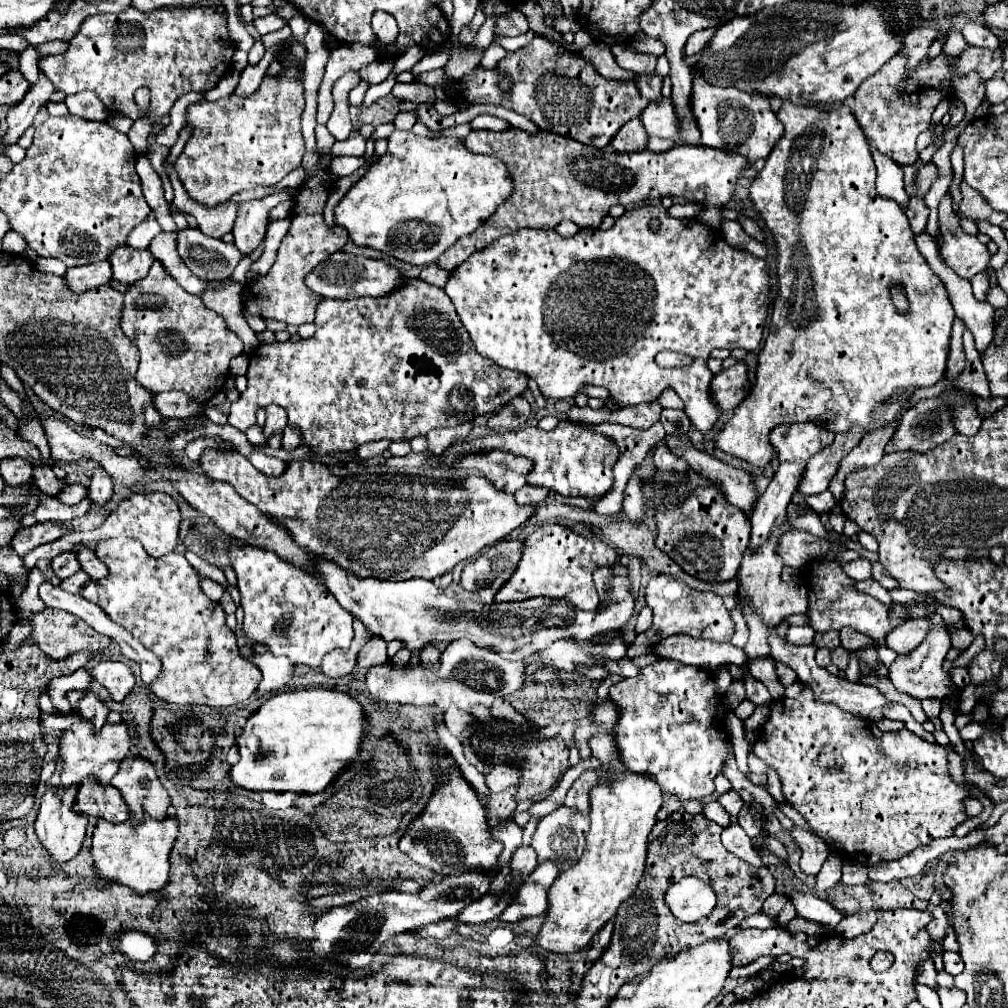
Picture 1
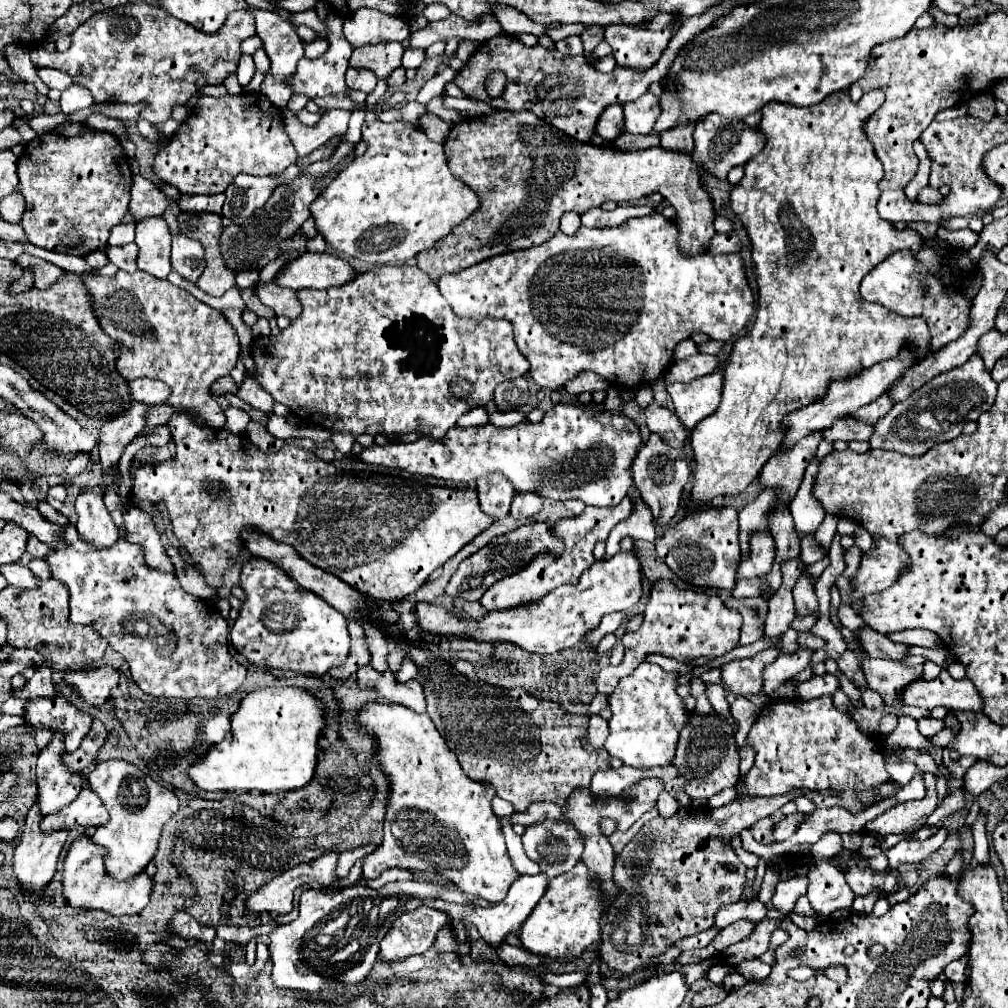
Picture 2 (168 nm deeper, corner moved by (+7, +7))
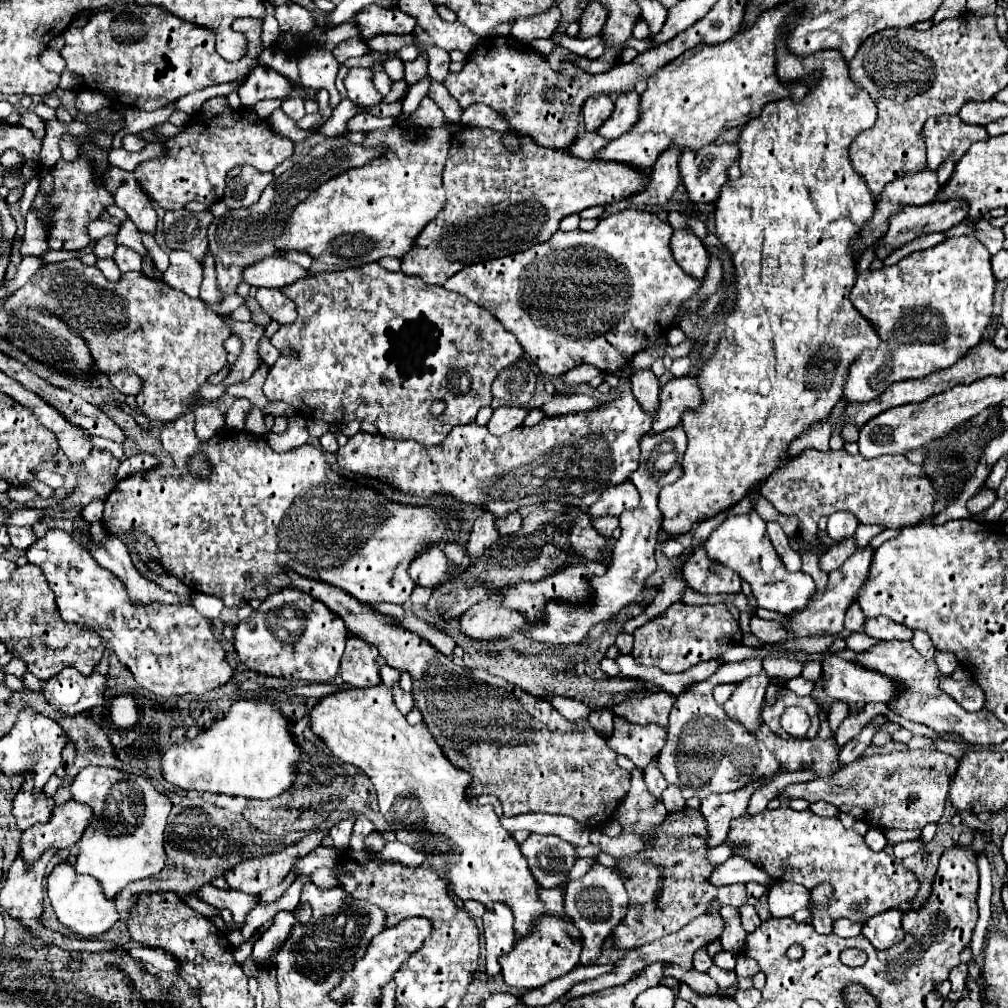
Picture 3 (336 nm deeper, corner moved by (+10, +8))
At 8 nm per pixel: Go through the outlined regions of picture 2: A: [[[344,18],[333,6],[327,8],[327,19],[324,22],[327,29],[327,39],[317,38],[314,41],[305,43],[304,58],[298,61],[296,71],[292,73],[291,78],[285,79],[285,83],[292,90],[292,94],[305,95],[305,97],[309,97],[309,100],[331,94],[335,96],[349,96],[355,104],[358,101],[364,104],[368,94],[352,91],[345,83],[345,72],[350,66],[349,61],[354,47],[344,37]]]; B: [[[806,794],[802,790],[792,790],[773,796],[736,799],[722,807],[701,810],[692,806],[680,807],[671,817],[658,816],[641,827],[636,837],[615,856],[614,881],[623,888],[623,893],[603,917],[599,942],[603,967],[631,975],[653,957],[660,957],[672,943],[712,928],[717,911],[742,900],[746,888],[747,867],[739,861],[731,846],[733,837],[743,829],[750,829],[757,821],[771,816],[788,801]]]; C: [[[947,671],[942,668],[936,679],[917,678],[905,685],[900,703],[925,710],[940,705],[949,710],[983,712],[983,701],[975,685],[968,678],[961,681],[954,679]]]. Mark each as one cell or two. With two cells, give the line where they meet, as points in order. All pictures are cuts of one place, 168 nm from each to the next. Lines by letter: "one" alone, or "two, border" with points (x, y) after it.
A: two, border (327, 39), (328, 47), (322, 54), (314, 59), (304, 58)
B: one
C: one

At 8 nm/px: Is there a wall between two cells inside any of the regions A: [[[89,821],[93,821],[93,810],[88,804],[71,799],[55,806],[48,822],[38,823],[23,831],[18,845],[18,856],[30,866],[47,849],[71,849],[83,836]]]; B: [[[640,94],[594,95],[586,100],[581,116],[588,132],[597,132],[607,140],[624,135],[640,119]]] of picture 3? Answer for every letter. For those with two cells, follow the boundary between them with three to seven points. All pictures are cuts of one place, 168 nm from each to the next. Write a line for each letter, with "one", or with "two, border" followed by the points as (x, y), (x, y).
A: one
B: two, border (614, 96), (613, 110), (597, 128), (597, 131)

